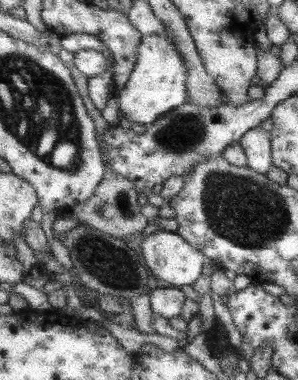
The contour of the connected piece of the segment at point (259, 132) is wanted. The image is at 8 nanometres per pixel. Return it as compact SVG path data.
M259 125L245 133L240 143L248 156L248 166L266 175L274 164L272 133Z

